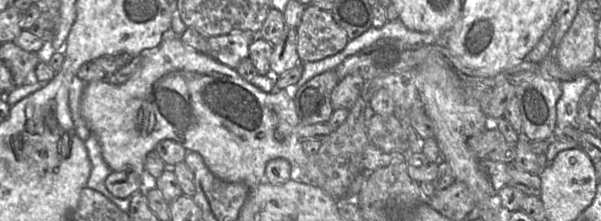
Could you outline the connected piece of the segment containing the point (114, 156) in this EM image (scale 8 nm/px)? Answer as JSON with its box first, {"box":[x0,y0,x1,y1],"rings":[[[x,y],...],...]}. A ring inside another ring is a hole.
{"box":[81,28,311,193],"rings":[[[171,28],[165,32],[159,46],[145,49],[138,56],[141,66],[127,82],[120,85],[105,80],[89,82],[81,98],[81,115],[99,141],[102,157],[112,172],[137,172],[142,180],[140,191],[146,193],[156,185],[156,179],[144,170],[146,157],[159,142],[171,139],[182,144],[189,152],[200,154],[216,177],[227,182],[244,183],[251,190],[264,180],[266,166],[275,158],[286,159],[296,172],[295,177],[305,180],[311,160],[304,153],[296,133],[300,121],[294,101],[284,89],[278,92],[262,91],[242,78],[236,69],[184,44]]]}

